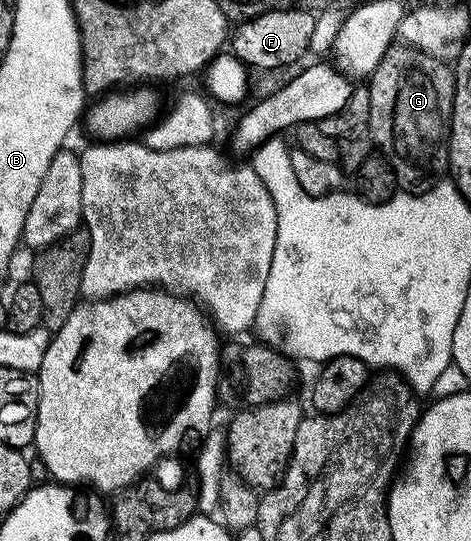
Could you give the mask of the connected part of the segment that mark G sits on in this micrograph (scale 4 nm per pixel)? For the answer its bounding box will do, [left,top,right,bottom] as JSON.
[365,43,455,193]

